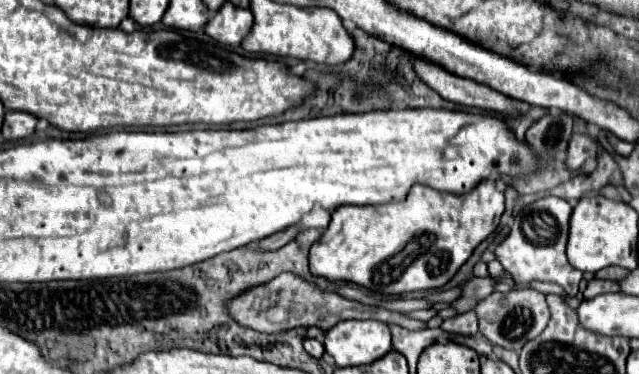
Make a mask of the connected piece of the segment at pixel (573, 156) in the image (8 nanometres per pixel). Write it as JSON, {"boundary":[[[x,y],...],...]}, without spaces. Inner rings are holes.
{"boundary":[[[574,134],[568,146],[568,158],[566,158],[566,166],[568,170],[578,170],[588,158],[596,156],[596,148],[598,144],[586,136],[586,134]]]}

